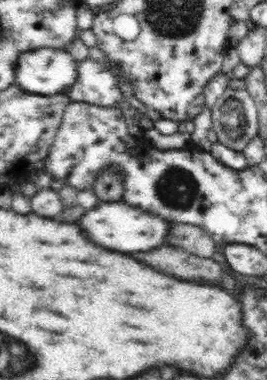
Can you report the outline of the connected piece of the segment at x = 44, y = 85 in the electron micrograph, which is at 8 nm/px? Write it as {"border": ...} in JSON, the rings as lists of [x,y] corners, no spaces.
{"border":[[[37,48],[18,57],[16,83],[37,95],[62,94],[77,77],[77,60],[67,50]]]}

